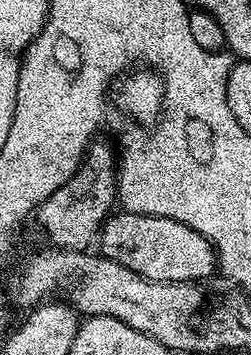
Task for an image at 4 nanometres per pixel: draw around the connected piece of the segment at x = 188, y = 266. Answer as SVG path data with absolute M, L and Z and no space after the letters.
M113 212L100 227L98 250L104 257L130 268L130 272L159 282L200 282L211 279L208 277L218 270L212 241L173 218Z

